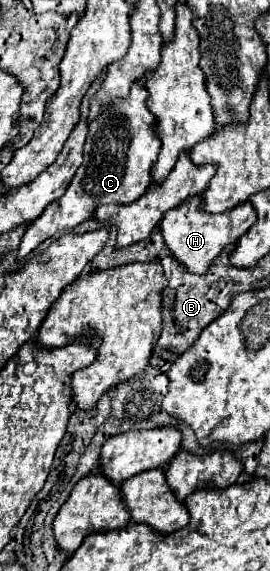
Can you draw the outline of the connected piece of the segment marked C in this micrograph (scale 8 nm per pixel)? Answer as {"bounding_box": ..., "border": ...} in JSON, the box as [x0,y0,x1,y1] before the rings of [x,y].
{"bounding_box":[19,82,159,254],"border":[[[135,82],[129,96],[115,100],[111,108],[103,108],[103,112],[89,122],[81,168],[73,176],[71,186],[67,186],[67,192],[55,200],[55,204],[49,204],[39,220],[27,226],[19,254],[29,254],[47,238],[75,228],[91,218],[101,204],[131,204],[141,198],[153,182],[151,166],[157,160],[159,148],[159,138],[155,138],[155,118],[147,108],[147,90],[141,82]]]}

